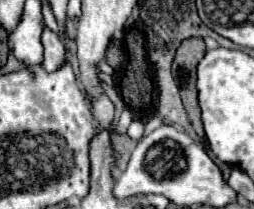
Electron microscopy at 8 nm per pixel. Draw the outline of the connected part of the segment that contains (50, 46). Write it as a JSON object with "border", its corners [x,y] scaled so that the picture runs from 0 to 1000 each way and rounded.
{"border":[[[169,124],[161,211],[169,211],[169,316],[177,316],[177,335],[185,344],[224,335],[256,278],[256,239],[248,239],[248,201],[240,201],[232,163],[193,144],[185,124]]]}

